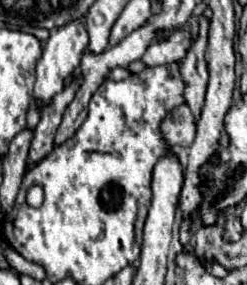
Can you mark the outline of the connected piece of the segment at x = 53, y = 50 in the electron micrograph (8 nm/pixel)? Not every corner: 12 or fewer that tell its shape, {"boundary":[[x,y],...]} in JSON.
{"boundary":[[81,19],[51,31],[37,61],[37,109],[63,91],[89,35]]}

